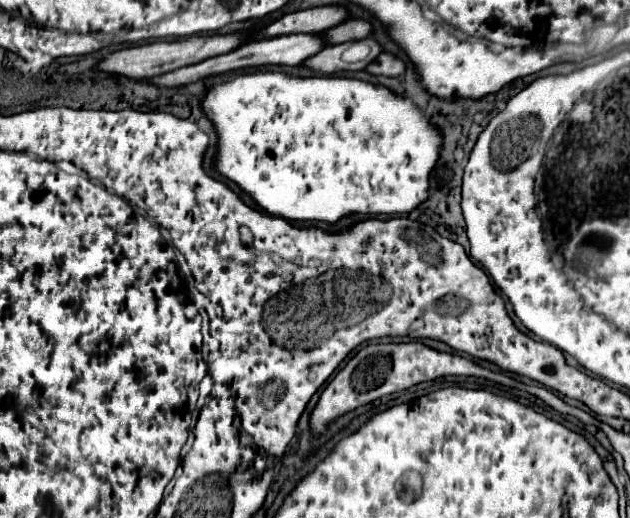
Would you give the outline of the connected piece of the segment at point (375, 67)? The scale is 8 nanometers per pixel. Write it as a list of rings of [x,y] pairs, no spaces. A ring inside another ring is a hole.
[[[381,53],[381,55],[375,59],[375,63],[371,63],[371,65],[367,67],[369,73],[373,73],[373,75],[387,75],[387,77],[403,75],[405,69],[407,69],[405,63],[403,63],[399,57],[395,57],[393,53]]]

